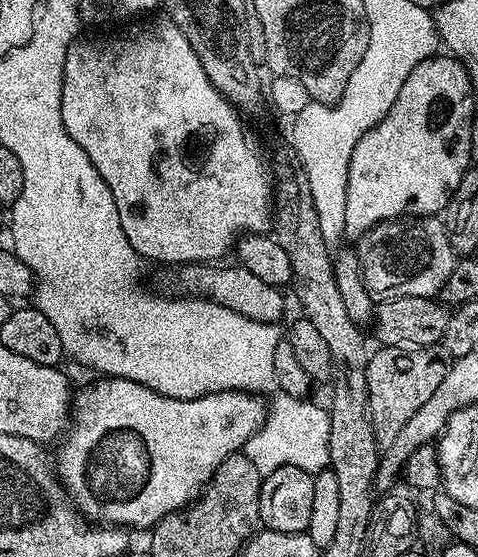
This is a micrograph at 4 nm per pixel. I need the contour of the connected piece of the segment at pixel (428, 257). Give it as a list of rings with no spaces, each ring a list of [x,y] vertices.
[[[438,217],[386,219],[357,240],[356,250],[364,285],[375,300],[400,297],[434,297],[448,281],[456,256],[446,224]]]

